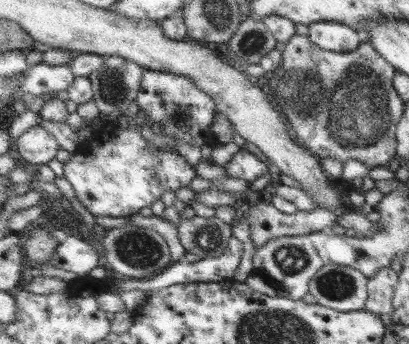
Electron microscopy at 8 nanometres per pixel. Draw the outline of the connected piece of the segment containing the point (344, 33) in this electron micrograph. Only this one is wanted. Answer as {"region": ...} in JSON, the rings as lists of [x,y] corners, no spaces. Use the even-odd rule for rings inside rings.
{"region":[[[315,22],[308,25],[308,38],[327,51],[355,51],[362,42],[357,30],[337,22]]]}

